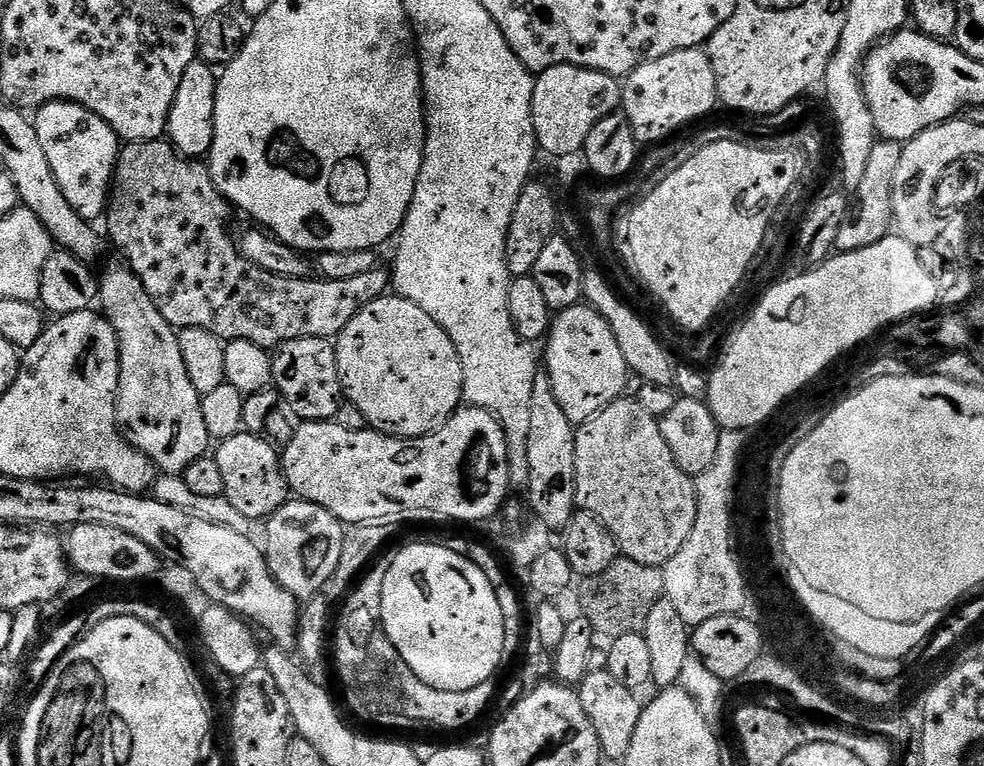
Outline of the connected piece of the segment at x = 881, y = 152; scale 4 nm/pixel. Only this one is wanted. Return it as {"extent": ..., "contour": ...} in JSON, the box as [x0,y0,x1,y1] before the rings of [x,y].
{"extent":[835,139,904,252],"contour":[[[881,139],[870,150],[870,158],[866,161],[866,174],[862,174],[860,187],[854,192],[854,214],[849,215],[844,225],[838,230],[835,251],[857,252],[866,250],[866,246],[874,246],[874,242],[882,242],[893,231],[894,221],[894,173],[898,171],[898,165],[902,158],[904,144],[898,140]]]}

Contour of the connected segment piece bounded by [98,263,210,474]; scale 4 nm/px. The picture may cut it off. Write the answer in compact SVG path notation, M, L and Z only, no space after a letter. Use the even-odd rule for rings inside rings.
M123 263L120 264L110 265L109 268L105 270L104 276L102 272L98 280L98 304L102 309L102 315L105 319L111 321L113 330L115 330L117 334L118 346L120 347L120 388L117 391L116 422L119 425L119 431L122 433L123 438L144 454L161 473L182 474L186 470L186 466L190 466L190 462L207 456L210 452L210 448L208 448L208 444L210 445L210 437L206 430L206 422L202 419L202 406L200 405L201 394L198 390L194 390L194 382L190 382L190 374L186 374L186 362L182 362L182 346L180 345L180 337L177 329L169 326L166 322L166 318L162 318L162 314L158 314L158 306L154 306L150 294L146 294L142 282L134 275L131 268L125 266Z

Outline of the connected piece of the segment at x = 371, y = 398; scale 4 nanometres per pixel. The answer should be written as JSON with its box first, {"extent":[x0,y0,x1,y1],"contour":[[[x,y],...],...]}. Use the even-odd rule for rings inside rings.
{"extent":[334,294,464,440],"contour":[[[395,294],[380,296],[361,310],[350,326],[341,330],[334,343],[338,374],[347,403],[362,410],[362,418],[366,418],[371,431],[381,432],[383,436],[397,436],[399,440],[417,440],[420,436],[437,432],[461,407],[464,395],[458,350],[454,350],[454,342],[450,342],[446,330],[442,330],[430,314],[418,310],[414,302]]]}

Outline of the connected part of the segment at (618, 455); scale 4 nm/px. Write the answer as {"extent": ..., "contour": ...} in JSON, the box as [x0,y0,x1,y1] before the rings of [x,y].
{"extent":[576,398,694,568],"contour":[[[621,398],[614,401],[613,404],[606,406],[598,414],[590,417],[585,424],[581,424],[576,428],[576,507],[579,511],[588,512],[594,518],[598,518],[598,522],[602,522],[602,526],[606,526],[606,530],[610,530],[610,534],[616,539],[616,547],[621,557],[633,560],[636,563],[645,564],[646,566],[660,568],[678,554],[694,527],[694,480],[693,477],[687,476],[681,470],[678,462],[674,462],[674,454],[670,454],[670,446],[666,446],[666,438],[662,438],[659,419],[655,415],[652,417],[651,410],[643,408],[638,401],[628,399]]]}

